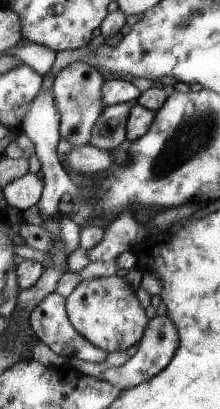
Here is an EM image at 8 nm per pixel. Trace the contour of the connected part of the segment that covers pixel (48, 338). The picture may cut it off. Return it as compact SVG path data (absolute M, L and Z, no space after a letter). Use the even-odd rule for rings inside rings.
M51 292L46 295L31 311L29 317L30 329L36 339L41 340L55 355L62 358L74 357L78 360L86 362L95 362L102 364L106 355L106 351L95 347L88 339L85 339L80 332L72 326L66 311L66 298Z

